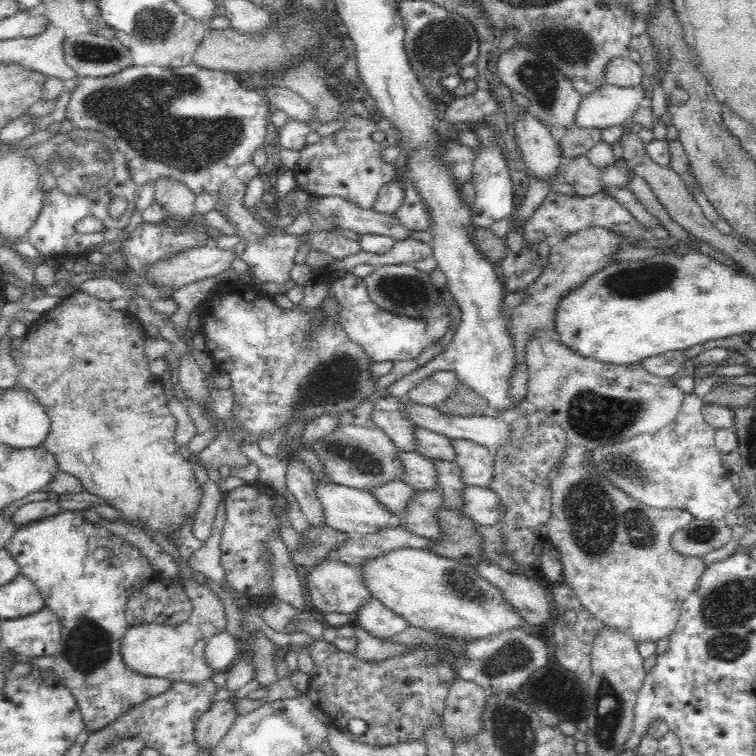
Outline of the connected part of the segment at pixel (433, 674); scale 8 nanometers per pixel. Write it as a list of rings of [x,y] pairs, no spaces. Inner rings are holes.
[[[306,640],[312,658],[324,670],[311,674],[307,693],[316,708],[331,718],[331,723],[338,727],[350,740],[386,746],[412,740],[419,740],[422,731],[428,725],[435,725],[443,715],[447,692],[458,679],[456,668],[448,662],[438,662],[436,654],[414,650],[410,654],[396,653],[392,658],[380,661],[364,661],[348,652],[340,652],[333,643],[318,642],[311,644]],[[353,718],[362,718],[367,730],[356,735],[348,729]]]

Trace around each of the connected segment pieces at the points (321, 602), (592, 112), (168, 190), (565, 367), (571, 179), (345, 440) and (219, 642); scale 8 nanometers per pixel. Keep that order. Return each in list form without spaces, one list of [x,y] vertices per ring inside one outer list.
[[[326,558],[320,566],[308,568],[306,577],[310,598],[312,598],[310,609],[318,615],[328,612],[342,612],[351,614],[355,617],[357,612],[369,601],[374,598],[372,592],[364,584],[360,570],[353,565],[337,560],[336,558]]]
[[[612,84],[596,87],[581,97],[575,112],[572,127],[616,128],[626,120],[638,106],[646,105],[643,84],[632,88],[620,88]]]
[[[158,180],[154,186],[156,193],[154,201],[165,211],[168,220],[192,220],[196,213],[194,207],[195,197],[188,187],[175,180]]]
[[[540,332],[526,344],[526,363],[528,373],[527,402],[531,402],[544,412],[553,424],[564,430],[567,440],[575,445],[582,445],[591,450],[606,444],[616,444],[638,435],[656,433],[664,426],[672,423],[680,413],[685,393],[674,385],[672,378],[666,379],[652,374],[636,364],[606,364],[579,353],[572,352],[564,344],[560,344],[550,332]]]
[[[587,155],[564,158],[559,172],[576,189],[579,197],[592,196],[605,188],[600,180],[600,169],[592,164]]]
[[[339,424],[335,432],[316,442],[310,451],[324,465],[325,476],[342,486],[370,491],[392,480],[404,481],[406,478],[406,470],[400,459],[401,451],[384,430],[371,424],[368,426]]]
[[[225,630],[212,636],[206,643],[206,663],[214,673],[229,670],[240,656],[238,641]]]

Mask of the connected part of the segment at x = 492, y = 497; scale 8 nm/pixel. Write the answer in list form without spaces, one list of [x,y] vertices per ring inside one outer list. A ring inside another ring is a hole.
[[[467,485],[462,490],[464,506],[459,510],[468,514],[474,523],[480,527],[497,527],[498,522],[504,518],[501,506],[497,502],[497,495],[488,488]]]

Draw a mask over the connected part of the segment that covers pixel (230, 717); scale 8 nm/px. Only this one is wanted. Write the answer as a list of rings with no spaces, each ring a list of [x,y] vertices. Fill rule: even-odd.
[[[222,701],[212,704],[194,726],[194,737],[202,749],[217,745],[237,719],[234,702]]]

